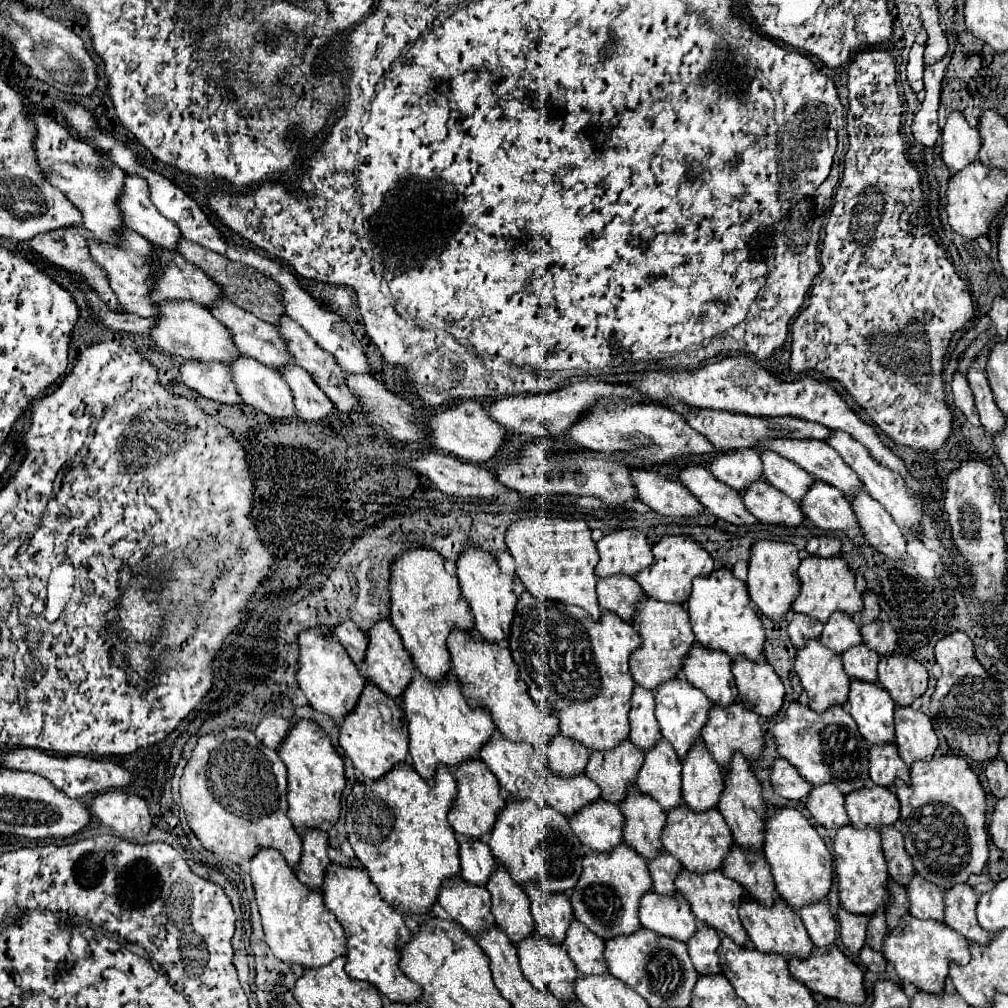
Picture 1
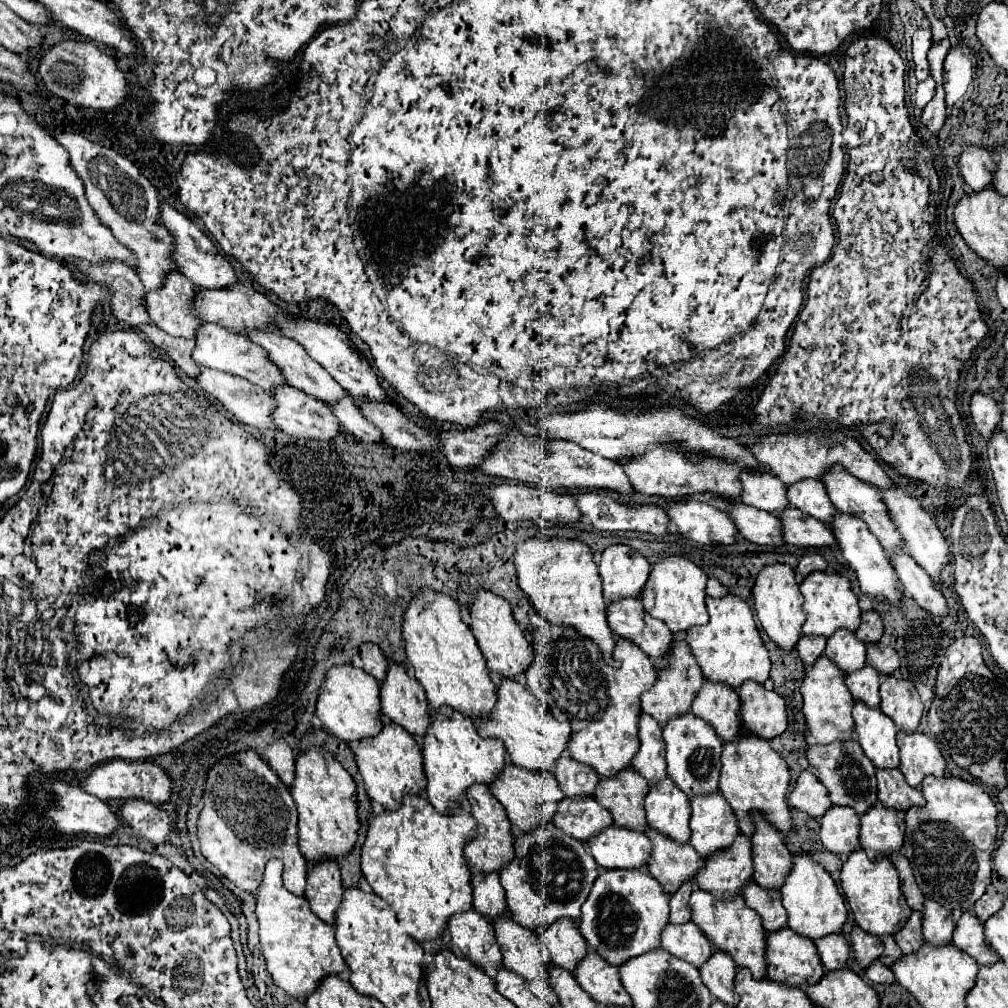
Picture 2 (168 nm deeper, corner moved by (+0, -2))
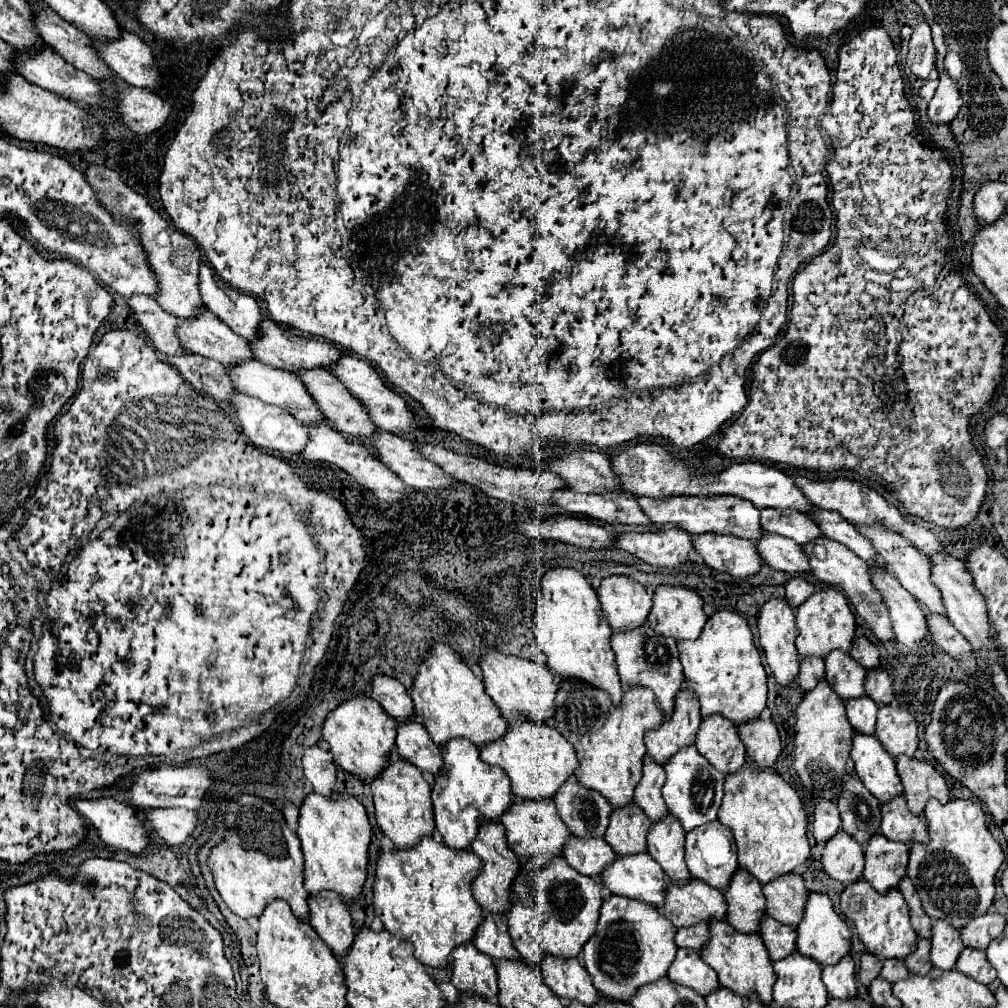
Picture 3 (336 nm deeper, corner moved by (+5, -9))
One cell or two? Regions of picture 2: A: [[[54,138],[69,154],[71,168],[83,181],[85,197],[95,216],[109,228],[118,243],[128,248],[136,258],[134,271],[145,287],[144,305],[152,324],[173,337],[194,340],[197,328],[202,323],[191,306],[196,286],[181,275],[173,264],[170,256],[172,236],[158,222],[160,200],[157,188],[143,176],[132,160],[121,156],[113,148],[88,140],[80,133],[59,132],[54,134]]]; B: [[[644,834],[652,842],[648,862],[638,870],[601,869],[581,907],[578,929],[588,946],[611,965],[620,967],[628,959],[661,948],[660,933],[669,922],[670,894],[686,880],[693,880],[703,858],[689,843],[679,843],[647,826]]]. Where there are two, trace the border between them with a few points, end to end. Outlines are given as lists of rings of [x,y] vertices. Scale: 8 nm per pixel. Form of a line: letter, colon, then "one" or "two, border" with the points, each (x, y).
A: two, border (175, 270), (169, 270), (163, 276), (160, 286), (146, 292)
B: two, border (644, 866), (657, 881), (669, 894)

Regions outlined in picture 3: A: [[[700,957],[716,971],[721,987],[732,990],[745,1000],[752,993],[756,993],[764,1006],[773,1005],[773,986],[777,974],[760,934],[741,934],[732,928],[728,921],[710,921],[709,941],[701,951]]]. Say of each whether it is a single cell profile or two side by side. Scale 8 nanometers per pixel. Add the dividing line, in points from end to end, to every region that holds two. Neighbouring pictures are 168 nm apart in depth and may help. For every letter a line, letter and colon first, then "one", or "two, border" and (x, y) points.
A: one

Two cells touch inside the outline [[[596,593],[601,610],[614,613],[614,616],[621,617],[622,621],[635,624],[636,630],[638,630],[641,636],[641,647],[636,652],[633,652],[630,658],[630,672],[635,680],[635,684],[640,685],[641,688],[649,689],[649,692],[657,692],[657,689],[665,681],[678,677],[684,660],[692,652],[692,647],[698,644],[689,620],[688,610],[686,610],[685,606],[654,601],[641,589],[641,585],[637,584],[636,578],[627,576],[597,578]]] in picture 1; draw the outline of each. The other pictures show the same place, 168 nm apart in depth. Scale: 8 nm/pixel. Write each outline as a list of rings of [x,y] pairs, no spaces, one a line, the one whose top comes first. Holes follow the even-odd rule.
[[[627,576],[597,578],[596,593],[601,610],[630,624],[635,624],[636,613],[647,596],[636,578]]]
[[[647,595],[636,613],[635,626],[642,644],[640,649],[632,653],[630,672],[636,685],[649,689],[649,692],[657,692],[665,681],[679,676],[684,660],[692,652],[692,647],[698,644],[688,610],[683,605],[654,601]]]

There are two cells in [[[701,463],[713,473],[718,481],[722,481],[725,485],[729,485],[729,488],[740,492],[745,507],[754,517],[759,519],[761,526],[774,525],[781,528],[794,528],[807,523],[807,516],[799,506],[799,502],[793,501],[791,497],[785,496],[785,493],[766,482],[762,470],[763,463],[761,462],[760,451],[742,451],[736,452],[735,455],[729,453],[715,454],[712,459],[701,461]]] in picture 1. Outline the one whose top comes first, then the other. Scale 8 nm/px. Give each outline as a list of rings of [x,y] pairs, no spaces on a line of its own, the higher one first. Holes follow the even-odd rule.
[[[742,451],[735,455],[715,454],[712,459],[701,461],[704,467],[735,491],[748,492],[756,481],[766,481],[763,474],[760,451]]]
[[[756,481],[741,494],[741,500],[763,527],[777,526],[781,528],[801,527],[807,523],[807,516],[799,506],[785,493],[775,489],[766,481]]]

